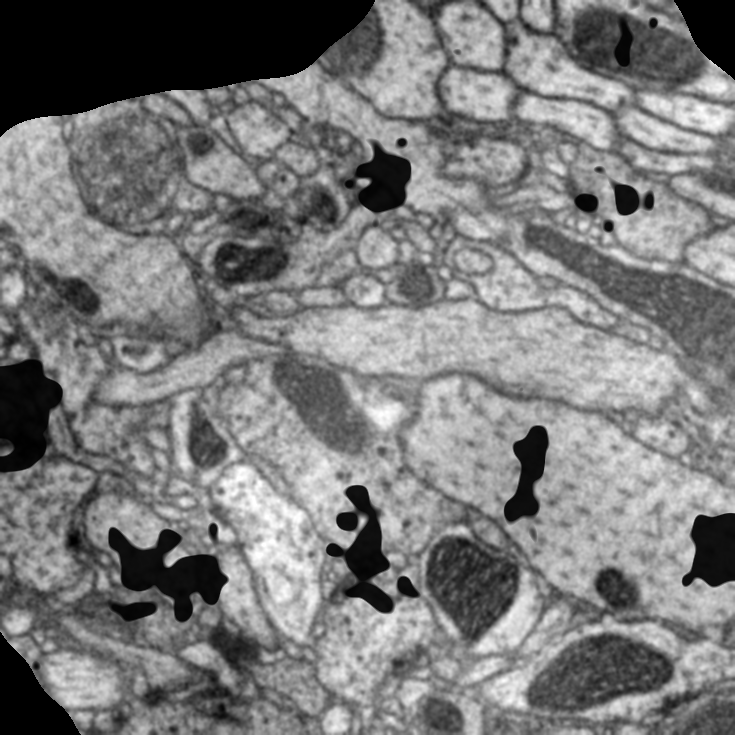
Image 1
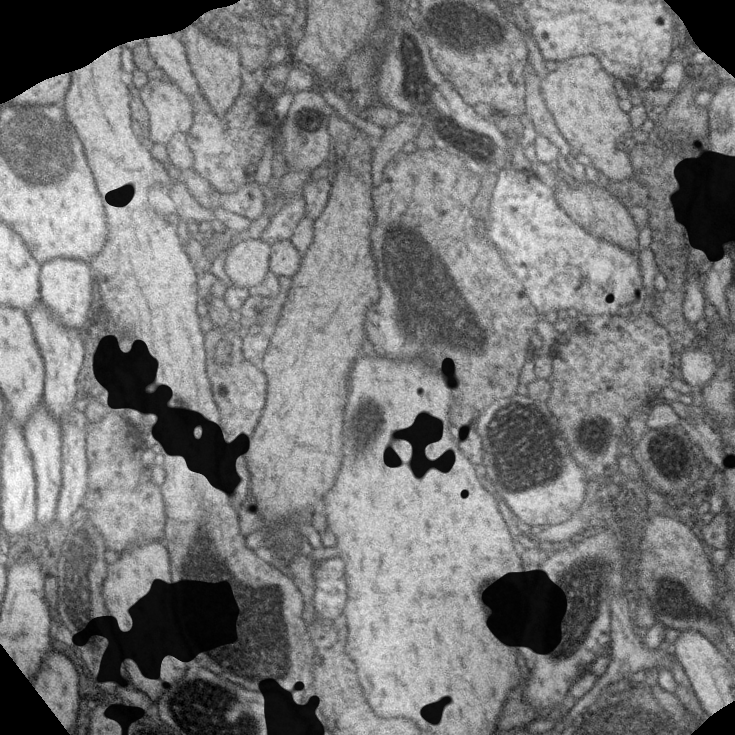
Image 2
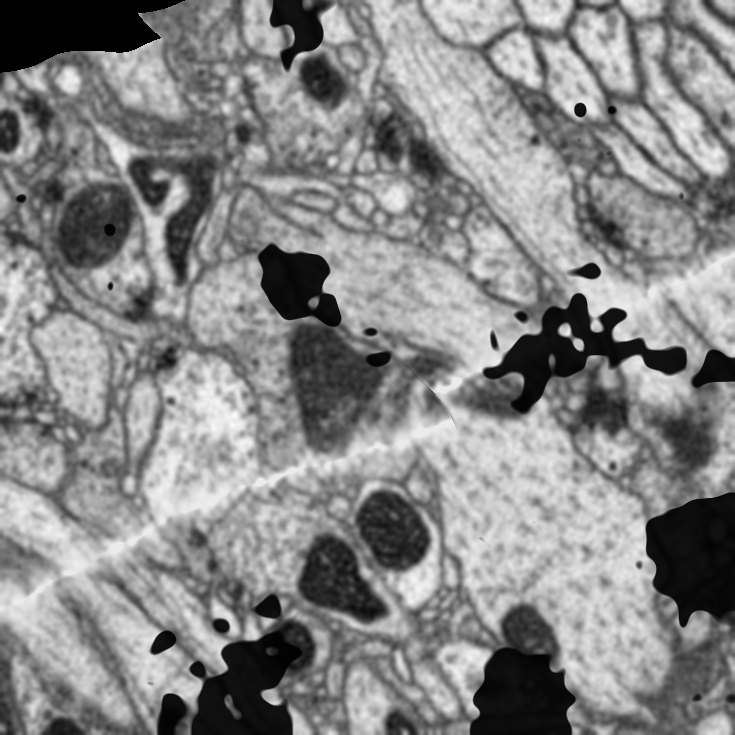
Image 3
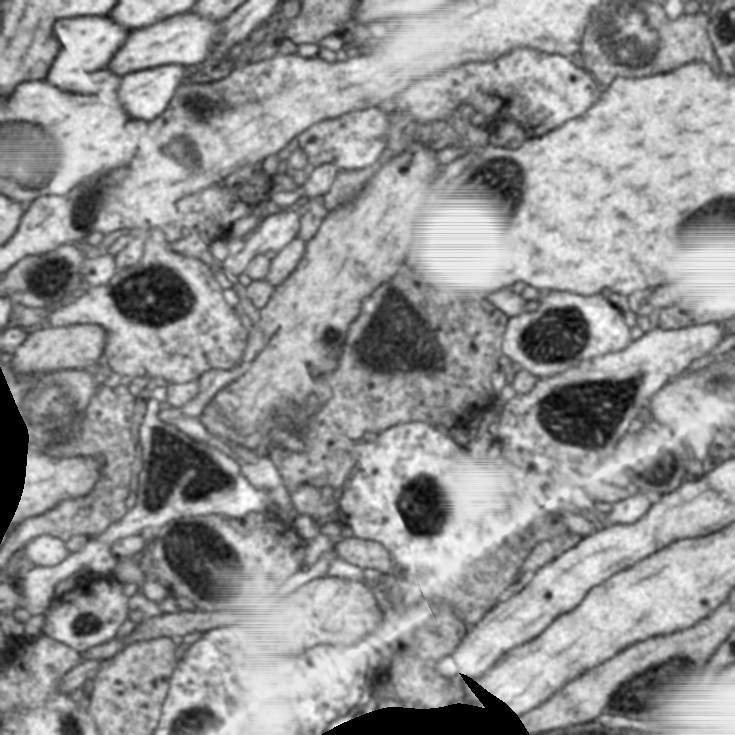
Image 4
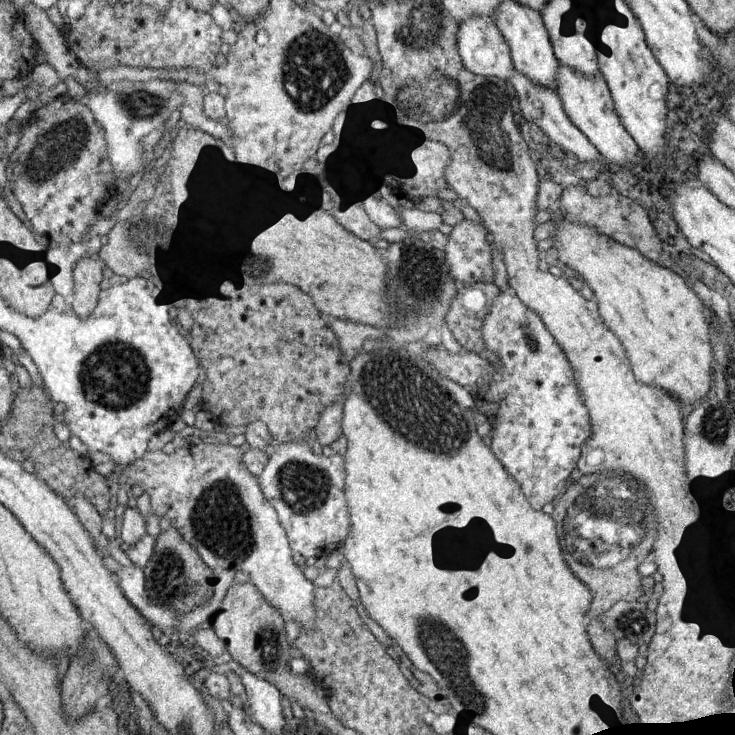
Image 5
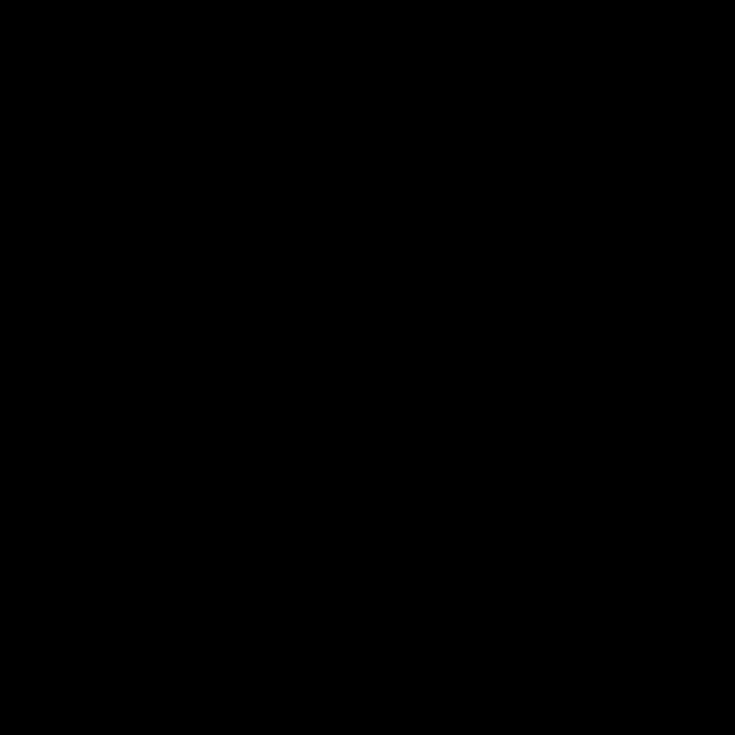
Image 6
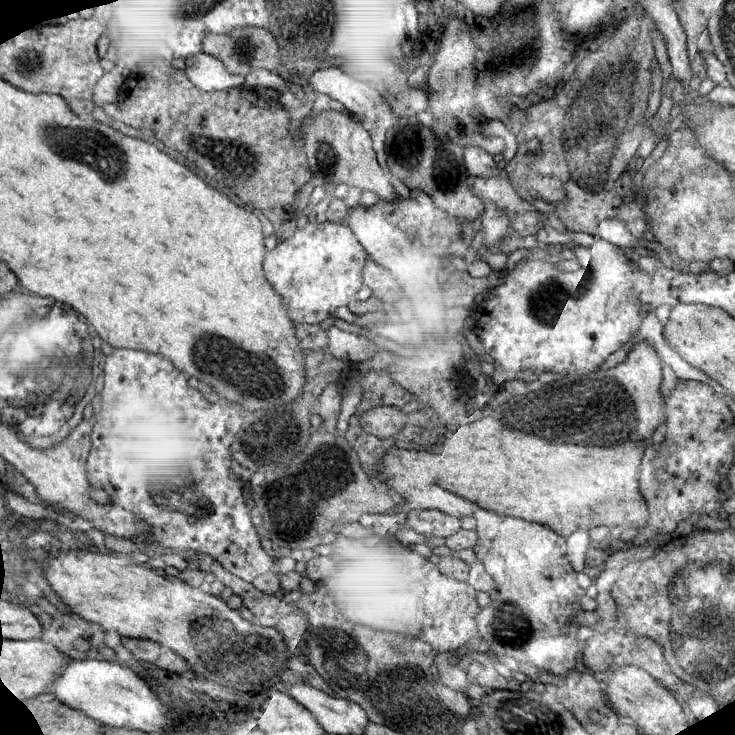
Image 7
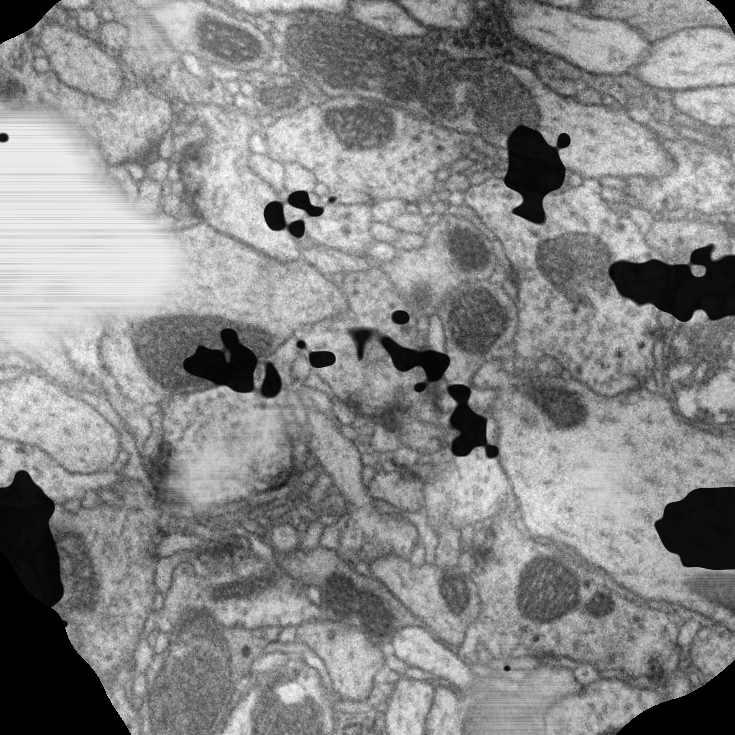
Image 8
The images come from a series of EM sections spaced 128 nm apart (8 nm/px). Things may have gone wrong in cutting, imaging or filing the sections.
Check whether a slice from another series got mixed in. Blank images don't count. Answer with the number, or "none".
none

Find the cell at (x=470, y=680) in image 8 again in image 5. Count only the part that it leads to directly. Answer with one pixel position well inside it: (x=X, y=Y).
(x=265, y=699)

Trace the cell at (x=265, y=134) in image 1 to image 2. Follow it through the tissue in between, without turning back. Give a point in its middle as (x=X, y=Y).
(x=170, y=111)

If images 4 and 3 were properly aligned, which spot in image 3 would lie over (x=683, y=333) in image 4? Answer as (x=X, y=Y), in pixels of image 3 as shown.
(x=431, y=649)

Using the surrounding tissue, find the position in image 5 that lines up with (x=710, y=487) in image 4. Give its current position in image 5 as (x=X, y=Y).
(x=155, y=649)

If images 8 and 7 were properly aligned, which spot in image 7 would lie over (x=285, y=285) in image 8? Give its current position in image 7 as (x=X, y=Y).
(x=484, y=468)

